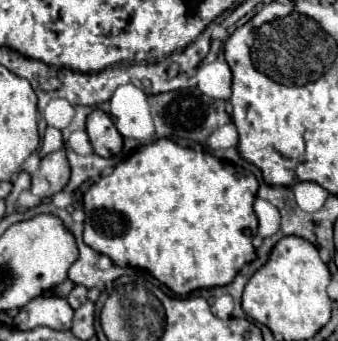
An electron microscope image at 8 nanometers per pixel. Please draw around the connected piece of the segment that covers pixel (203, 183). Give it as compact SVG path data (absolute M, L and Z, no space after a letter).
M157 139L139 145L137 151L117 163L109 175L93 183L83 195L83 239L91 249L107 255L119 267L147 269L177 295L227 285L245 263L255 259L251 239L257 233L257 215L253 211L257 187L255 175L247 169L205 151L181 147L171 139Z

